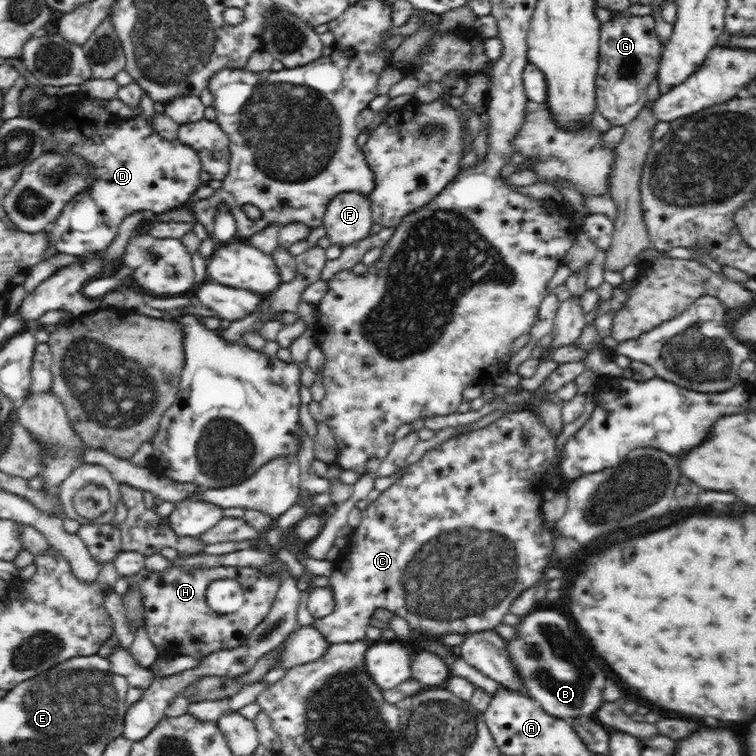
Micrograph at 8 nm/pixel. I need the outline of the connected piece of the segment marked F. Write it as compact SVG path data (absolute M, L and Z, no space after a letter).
M357 192L338 194L324 212L323 226L329 246L346 248L370 236L373 220L371 202Z

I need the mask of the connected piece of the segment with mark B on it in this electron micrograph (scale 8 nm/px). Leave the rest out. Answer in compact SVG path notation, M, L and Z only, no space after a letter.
M535 609L522 617L521 623L516 626L516 638L506 640L506 643L512 665L516 667L520 683L524 685L525 694L538 701L550 716L565 720L594 717L596 710L602 706L602 702L605 702L602 692L606 684L606 672L592 658L586 644L582 642L582 636L578 642L578 634L570 628L570 622L553 609Z

